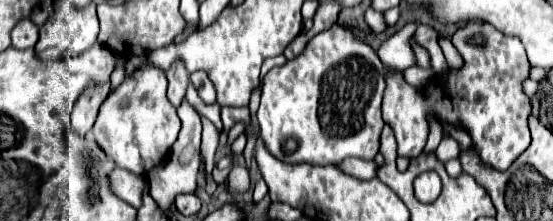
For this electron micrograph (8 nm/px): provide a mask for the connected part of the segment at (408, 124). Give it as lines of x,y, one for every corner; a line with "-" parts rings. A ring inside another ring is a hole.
469,22
459,28
453,44
457,44
457,50
465,60
463,68
435,76
427,88
413,88
405,82
399,70
387,68
383,122
389,124
395,134
397,154
405,158
415,158
423,152
429,134
425,120
427,114
433,114
439,122
461,124
461,128
471,134
473,146
485,164
491,164
495,170
507,170
531,142
527,128
531,100
521,90
521,82
529,76
529,62
523,44
485,22
-
473,36
481,36
483,44
473,44

